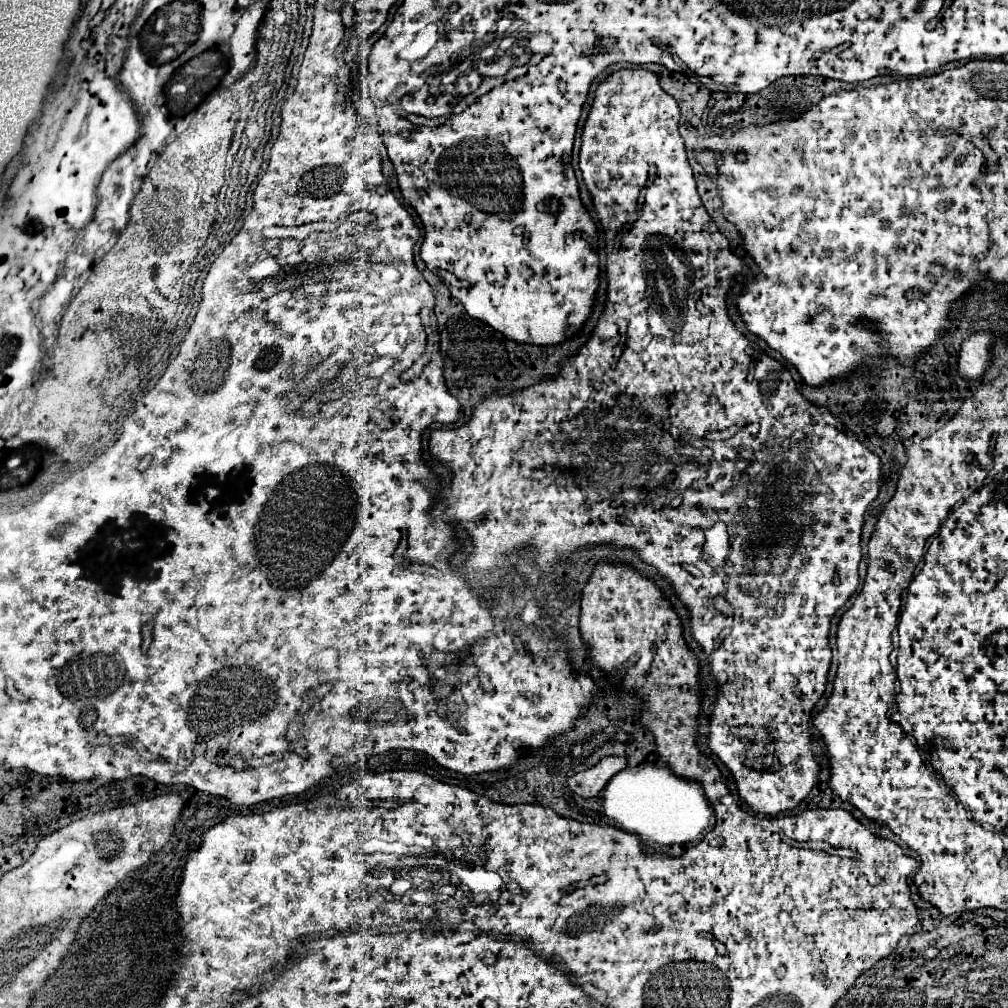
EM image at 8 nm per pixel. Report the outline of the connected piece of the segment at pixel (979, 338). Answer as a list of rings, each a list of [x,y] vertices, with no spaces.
[[[976,333],[962,343],[958,361],[958,371],[962,377],[976,379],[988,369],[992,341],[994,341],[992,333]]]

